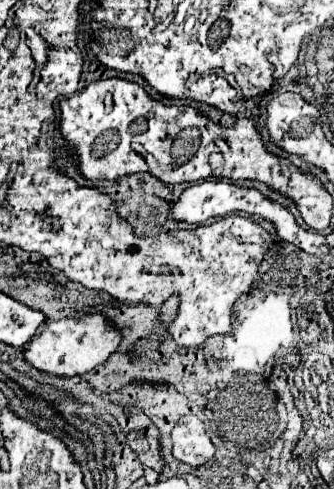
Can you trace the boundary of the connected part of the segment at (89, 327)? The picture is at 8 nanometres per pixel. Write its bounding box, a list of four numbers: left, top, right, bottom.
[25,311,121,375]

